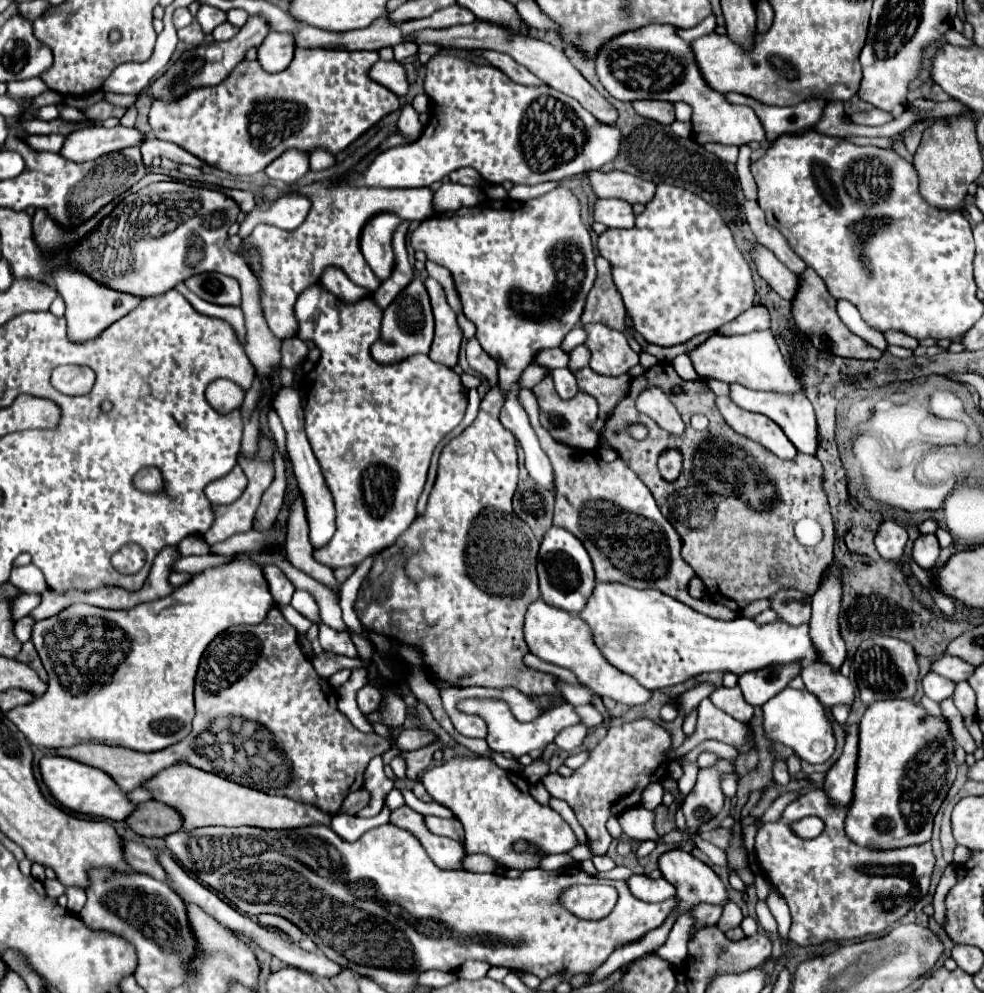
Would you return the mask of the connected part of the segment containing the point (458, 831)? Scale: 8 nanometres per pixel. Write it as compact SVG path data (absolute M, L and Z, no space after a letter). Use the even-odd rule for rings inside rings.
M427 817L425 819L429 831L437 833L437 835L445 835L445 837L451 837L455 841L459 841L461 845L465 845L465 839L463 839L463 825L453 817L453 819L439 819L439 817Z

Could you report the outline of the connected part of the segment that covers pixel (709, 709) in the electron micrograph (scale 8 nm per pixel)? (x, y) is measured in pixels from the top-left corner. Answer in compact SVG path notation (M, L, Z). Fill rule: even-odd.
M703 699L697 707L697 729L693 733L693 737L685 739L685 743L675 749L677 757L689 753L695 745L699 745L705 739L717 739L729 745L741 745L745 741L745 725L737 719L733 719L731 715L727 715L725 711L713 707L713 703L709 699Z

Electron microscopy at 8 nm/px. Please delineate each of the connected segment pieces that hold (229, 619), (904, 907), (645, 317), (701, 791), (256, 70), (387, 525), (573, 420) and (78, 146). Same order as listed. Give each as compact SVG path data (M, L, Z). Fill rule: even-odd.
M239 557L219 569L203 571L189 583L177 587L171 595L143 603L131 611L107 611L77 603L59 615L33 625L31 639L45 671L49 673L49 689L29 705L11 709L7 717L29 739L29 743L43 749L99 741L129 747L133 751L161 751L183 741L191 733L191 721L195 715L195 673L207 643L231 625L261 623L273 605L275 601L269 595L261 567L253 565L247 557Z
M819 789L789 803L781 813L779 821L761 825L755 835L755 853L759 857L759 863L767 871L771 883L781 891L781 895L785 897L791 909L789 941L797 945L819 945L823 941L859 939L871 933L885 931L891 923L901 919L907 911L911 911L915 901L929 891L931 873L935 867L931 843L903 847L897 851L869 851L865 847L857 847L847 839L843 829L845 815L847 815L847 807L841 811L829 807L829 799L825 799L825 791ZM809 815L819 817L825 823L825 829L815 839L801 839L791 831L791 825Z
M659 183L657 189L655 189L655 197L645 205L645 211L643 211L641 215L637 215L635 227L633 227L633 229L607 229L607 231L603 231L603 233L599 235L599 239L597 239L597 249L599 249L599 255L605 257L605 259L611 263L613 283L615 283L615 287L617 287L617 291L619 291L623 303L625 303L627 315L629 315L631 321L633 321L633 329L635 329L637 333L641 333L647 343L653 343L653 345L659 345L659 347L671 347L671 345L687 343L689 339L693 339L693 337L699 335L699 333L713 333L713 331L717 331L723 323L733 321L733 319L739 317L743 311L747 311L749 307L753 307L755 289L753 289L751 271L749 271L749 265L745 263L741 251L737 249L729 227L723 223L721 215L719 215L707 201L703 201L699 195L693 195L693 193L687 191L687 189L679 189L679 187L673 187L673 185L667 185L667 183Z
M717 759L711 767L699 769L697 783L681 805L689 831L697 831L703 823L721 813L725 801L725 795L721 791L721 777L725 771L735 773L735 763L729 759Z
M303 49L295 51L291 65L279 73L267 73L259 61L243 59L225 81L213 87L197 87L175 101L155 99L149 111L153 135L177 143L189 153L207 161L207 165L233 175L253 175L263 171L273 159L287 149L311 153L325 149L331 155L347 149L385 115L401 109L399 97L387 87L371 81L369 69L379 61L375 51L337 51L337 49Z
M321 283L303 291L295 303L299 337L311 337L321 351L315 369L305 375L301 405L305 411L307 439L323 469L337 509L337 531L329 547L315 551L313 557L332 569L359 564L367 555L393 545L409 529L417 519L417 499L427 481L433 449L461 423L467 407L461 395L463 385L459 375L449 367L433 363L427 355L415 355L397 365L379 365L373 361L369 347L380 337L381 313L371 297L347 305L329 295Z
M547 373L545 379L533 387L533 395L537 397L537 403L539 403L541 425L551 433L551 437L555 441L565 443L565 445L575 447L575 449L585 449L585 451L593 451L599 445L599 435L591 427L591 423L597 419L597 401L595 401L595 397L591 397L589 393L579 391L573 399L561 401L561 397L555 393L551 373Z
M95 125L89 129L79 129L65 137L65 147L61 149L61 155L71 161L93 161L101 155L121 151L127 147L139 147L147 135L135 127L103 127Z

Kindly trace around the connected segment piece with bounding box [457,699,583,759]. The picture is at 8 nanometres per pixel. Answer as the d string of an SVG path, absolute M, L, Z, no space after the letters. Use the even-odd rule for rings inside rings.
M463 699L459 701L457 705L459 711L467 713L467 715L479 715L485 723L487 723L487 743L489 743L489 749L493 751L499 751L499 753L513 753L515 759L519 759L521 755L525 753L531 753L531 751L545 751L545 747L549 743L553 743L553 739L567 727L573 727L573 725L581 725L581 717L577 715L575 707L569 705L569 703L563 703L559 707L553 707L549 709L545 715L541 715L539 719L531 721L531 723L521 723L513 717L509 705L505 701L499 701L499 699Z

